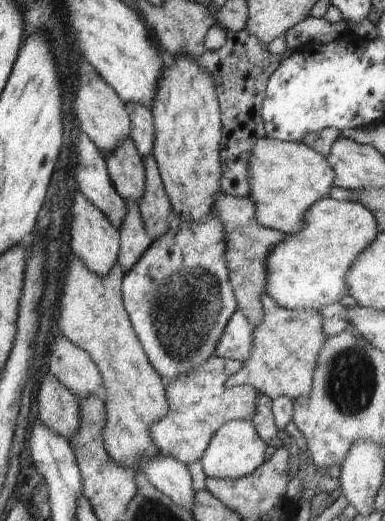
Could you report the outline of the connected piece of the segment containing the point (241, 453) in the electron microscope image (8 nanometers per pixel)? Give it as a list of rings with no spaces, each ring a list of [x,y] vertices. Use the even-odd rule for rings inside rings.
[[[232,420],[225,423],[208,442],[203,453],[203,471],[207,477],[218,479],[238,479],[250,475],[264,463],[266,442],[258,435],[250,420]]]

